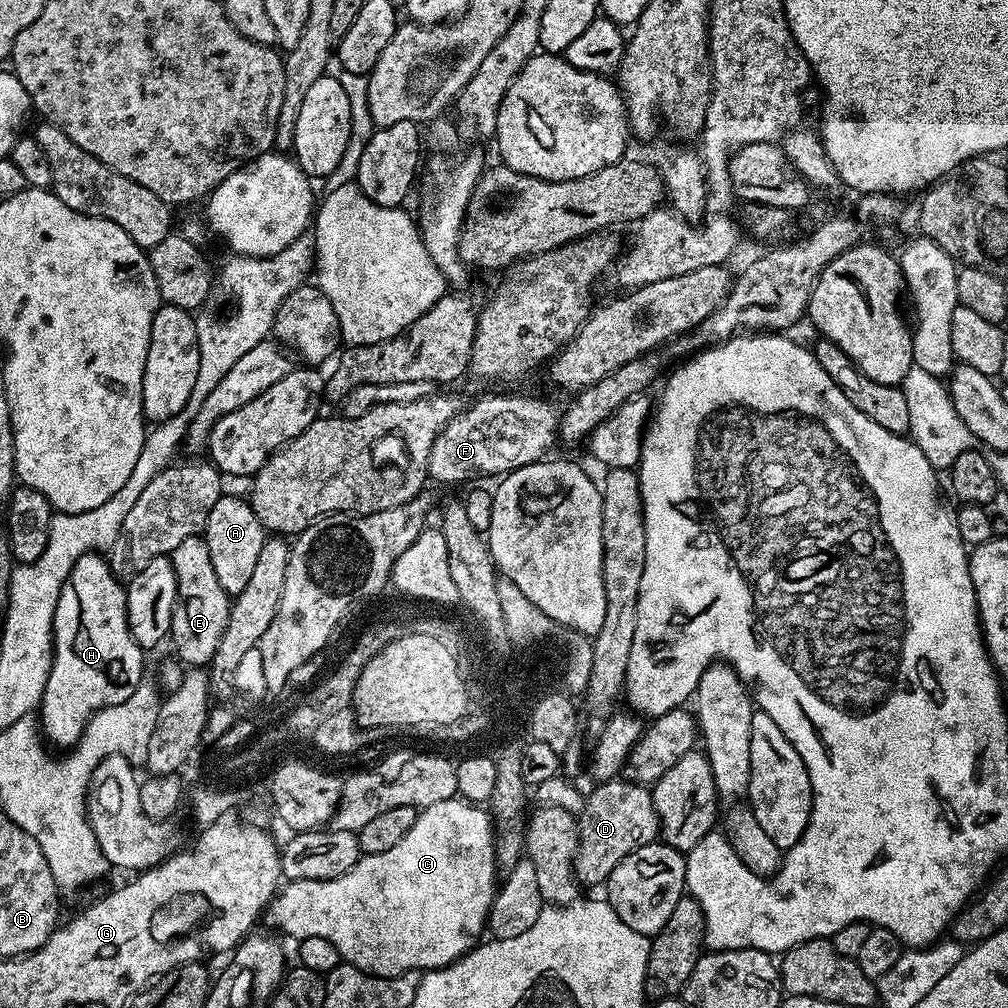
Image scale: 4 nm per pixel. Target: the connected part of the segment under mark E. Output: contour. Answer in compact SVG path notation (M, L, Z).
M203 535L186 538L186 542L174 546L170 559L176 579L176 605L170 644L176 647L174 656L181 665L204 668L211 665L218 650L218 642L222 642L222 634L228 625L230 597L226 590L222 590L222 582L218 582L214 574L214 565L210 562L210 550Z

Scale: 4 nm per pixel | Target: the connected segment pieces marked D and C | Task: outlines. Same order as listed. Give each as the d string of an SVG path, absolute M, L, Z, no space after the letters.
M617 778L597 783L595 787L592 793L587 793L584 808L578 813L576 879L584 886L603 885L622 858L642 846L657 843L660 830L652 793L645 785Z
M453 798L419 809L414 826L410 826L410 831L391 850L361 855L360 861L346 870L346 874L329 880L287 881L272 897L270 913L273 926L293 936L293 941L326 938L338 950L343 963L375 976L397 976L425 966L445 968L471 952L483 937L480 935L485 935L497 889L493 821L483 807Z

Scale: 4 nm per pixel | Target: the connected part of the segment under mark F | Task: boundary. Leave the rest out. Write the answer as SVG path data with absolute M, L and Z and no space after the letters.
M484 396L477 404L465 407L458 415L444 427L438 434L438 438L434 438L434 446L430 450L430 462L428 463L428 474L433 481L437 480L440 484L460 484L463 480L472 480L475 476L496 476L495 478L503 478L509 472L513 472L515 468L521 468L527 464L534 464L538 460L543 460L549 455L548 452L552 448L552 443L557 443L558 429L560 427L560 418L557 409L552 409L544 400L535 400L532 396Z

